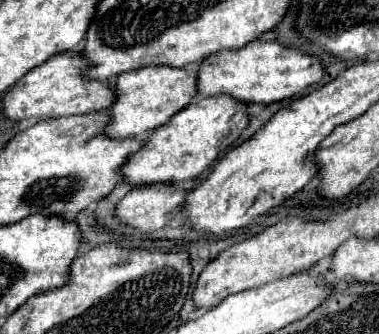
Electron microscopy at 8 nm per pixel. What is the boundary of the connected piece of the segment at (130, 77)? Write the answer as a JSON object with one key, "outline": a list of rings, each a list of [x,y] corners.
{"outline":[[[149,65],[145,69],[121,73],[121,77],[115,81],[115,91],[117,101],[111,105],[111,123],[107,125],[105,133],[113,139],[145,139],[193,101],[197,95],[197,65],[191,65],[191,69]]]}

